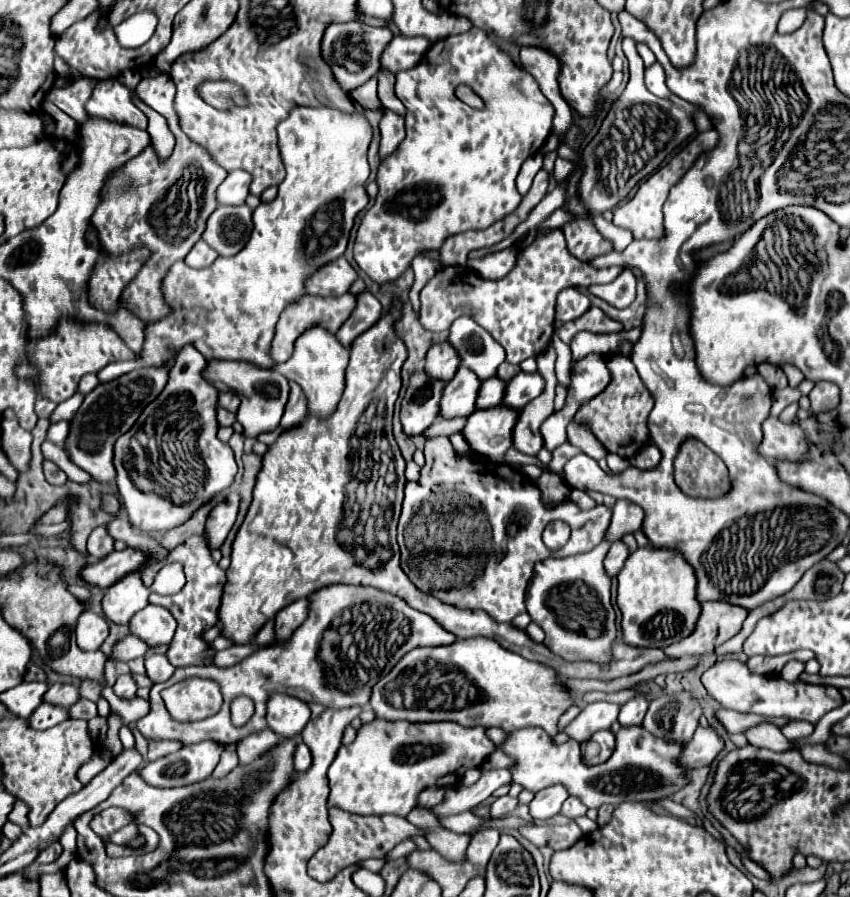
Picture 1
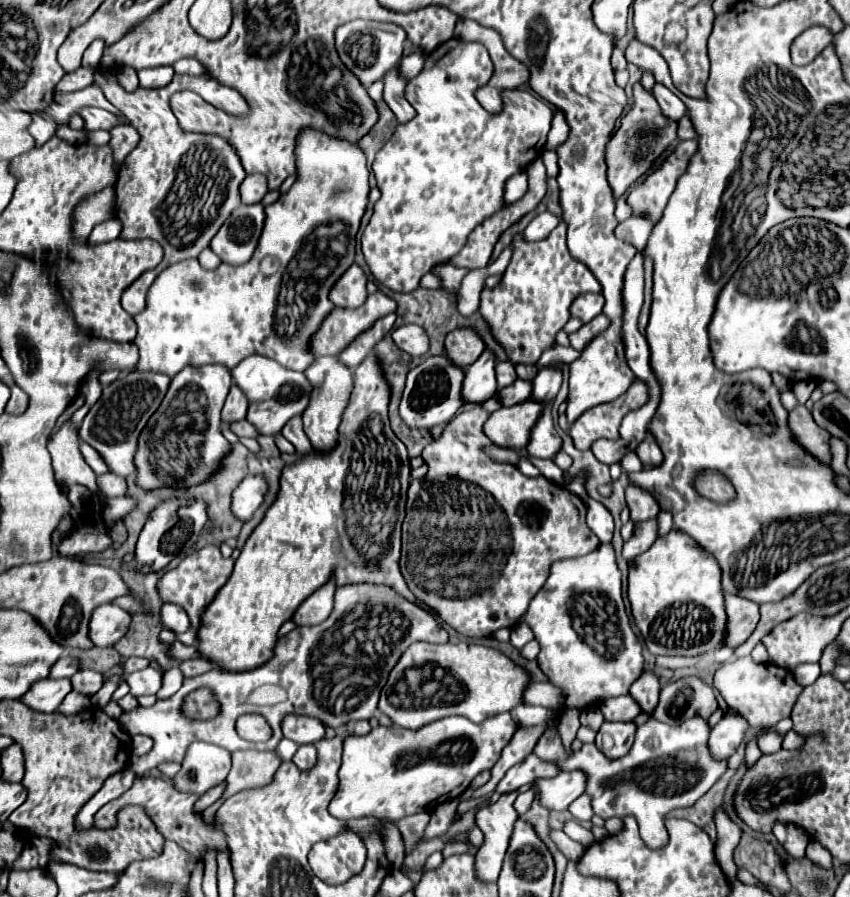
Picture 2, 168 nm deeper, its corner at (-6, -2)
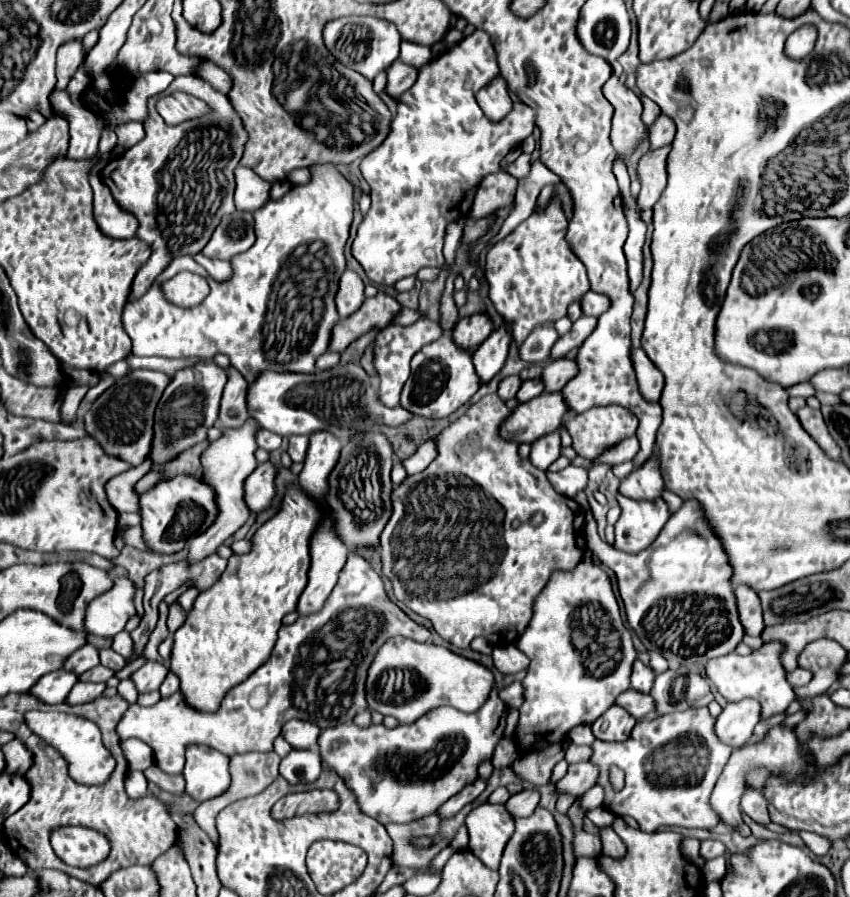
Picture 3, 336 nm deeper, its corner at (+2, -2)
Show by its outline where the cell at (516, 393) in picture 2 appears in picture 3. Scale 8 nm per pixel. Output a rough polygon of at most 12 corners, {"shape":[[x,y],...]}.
{"shape":[[540,379],[522,381],[516,401],[524,403],[544,391]]}

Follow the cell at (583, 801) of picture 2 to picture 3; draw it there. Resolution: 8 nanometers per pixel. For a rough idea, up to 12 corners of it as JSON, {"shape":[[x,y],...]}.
{"shape":[[594,785],[580,797],[580,807],[588,811],[600,807],[604,789]]}

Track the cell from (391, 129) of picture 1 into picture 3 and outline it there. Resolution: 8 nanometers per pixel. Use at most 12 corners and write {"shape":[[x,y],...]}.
{"shape":[[394,61],[384,91],[396,99],[414,85],[418,71]]}

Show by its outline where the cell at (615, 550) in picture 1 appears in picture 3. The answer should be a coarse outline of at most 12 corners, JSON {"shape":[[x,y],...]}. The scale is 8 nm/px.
{"shape":[[618,495],[622,515],[614,547],[646,549],[668,521],[662,499],[634,501]]}

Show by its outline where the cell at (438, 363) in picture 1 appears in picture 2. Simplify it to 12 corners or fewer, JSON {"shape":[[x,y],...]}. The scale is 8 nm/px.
{"shape":[[472,327],[446,335],[448,357],[472,365],[486,345]]}

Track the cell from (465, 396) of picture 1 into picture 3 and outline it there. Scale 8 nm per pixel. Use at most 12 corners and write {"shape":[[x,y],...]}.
{"shape":[[504,325],[474,351],[480,383],[504,365],[510,327]]}

